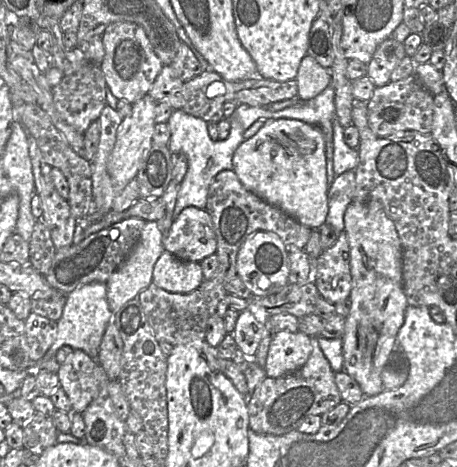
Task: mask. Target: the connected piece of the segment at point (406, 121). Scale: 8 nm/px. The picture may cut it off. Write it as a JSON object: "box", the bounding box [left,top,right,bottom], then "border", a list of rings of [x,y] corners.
{"box":[367,73,434,137],"border":[[[415,73],[403,80],[390,81],[383,87],[375,88],[372,97],[367,102],[368,124],[374,134],[387,137],[405,131],[416,131],[430,134],[434,117],[434,95],[421,83]]]}

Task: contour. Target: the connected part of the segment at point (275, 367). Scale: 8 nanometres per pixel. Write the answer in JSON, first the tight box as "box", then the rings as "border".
{"box":[264,331,312,378],"border":[[[279,331],[272,336],[264,371],[267,377],[278,378],[300,369],[312,351],[311,337],[302,333]]]}

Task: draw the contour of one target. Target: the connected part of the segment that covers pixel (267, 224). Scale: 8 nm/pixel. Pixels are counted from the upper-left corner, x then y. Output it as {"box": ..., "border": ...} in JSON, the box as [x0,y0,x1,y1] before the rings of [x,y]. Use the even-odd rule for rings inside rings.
{"box":[198,170,312,318],"border":[[[233,170],[219,172],[210,184],[207,203],[204,208],[211,216],[217,238],[216,254],[219,265],[215,276],[198,288],[205,299],[211,315],[223,318],[228,306],[226,284],[236,276],[238,252],[247,237],[257,231],[268,231],[277,234],[289,253],[304,250],[309,241],[312,229],[302,225],[294,218],[285,214],[279,208],[267,203],[253,192],[246,189]]]}

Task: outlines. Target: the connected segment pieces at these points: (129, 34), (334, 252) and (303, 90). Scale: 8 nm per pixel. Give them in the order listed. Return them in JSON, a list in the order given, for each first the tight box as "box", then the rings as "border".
[{"box":[99,22,164,103],"border":[[[130,22],[111,23],[102,35],[105,55],[99,64],[107,87],[118,100],[135,103],[149,91],[164,67],[156,55],[144,29]]]},{"box":[313,232,351,305],"border":[[[344,232],[339,234],[331,247],[319,255],[313,283],[320,296],[334,305],[348,299],[351,292],[350,248]]]},{"box":[295,55,331,101],"border":[[[306,55],[300,63],[295,80],[298,86],[297,97],[301,101],[307,101],[318,96],[330,85],[331,75],[315,58]]]}]

